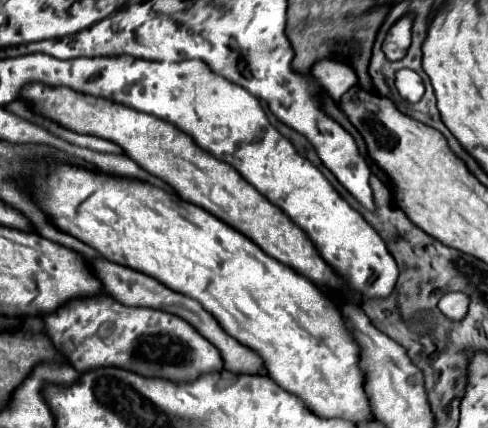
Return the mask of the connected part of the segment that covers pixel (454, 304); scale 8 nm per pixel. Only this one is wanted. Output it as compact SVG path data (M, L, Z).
M451 292L451 294L445 294L441 300L439 300L439 310L451 318L451 320L461 320L465 314L467 314L467 306L469 306L469 298L467 294L463 292Z

